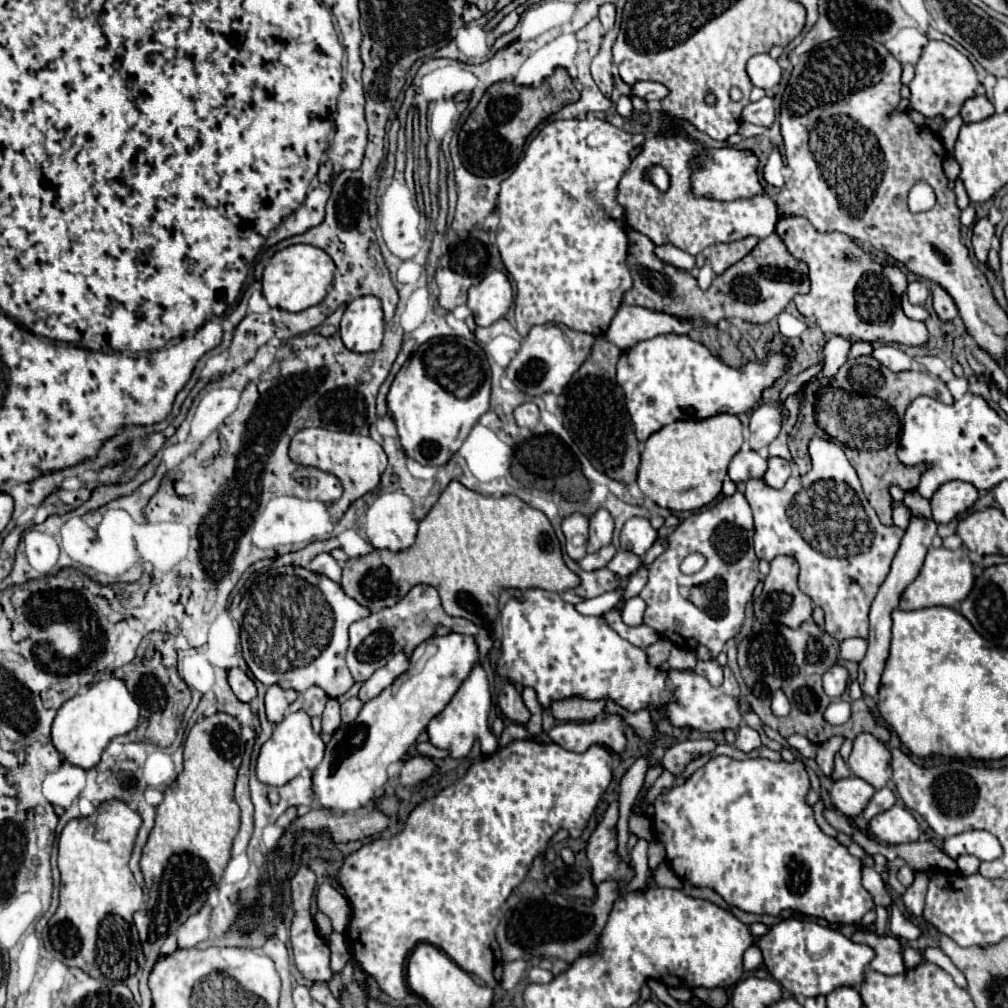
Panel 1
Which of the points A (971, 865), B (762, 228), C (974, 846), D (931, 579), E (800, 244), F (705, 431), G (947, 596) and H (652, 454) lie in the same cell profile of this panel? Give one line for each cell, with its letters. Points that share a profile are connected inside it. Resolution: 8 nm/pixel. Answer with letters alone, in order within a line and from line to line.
A
B
C
D G
E
F H

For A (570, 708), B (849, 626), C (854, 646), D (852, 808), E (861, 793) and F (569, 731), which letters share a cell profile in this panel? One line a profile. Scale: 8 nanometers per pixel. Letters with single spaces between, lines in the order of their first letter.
A
B
C
D E
F

